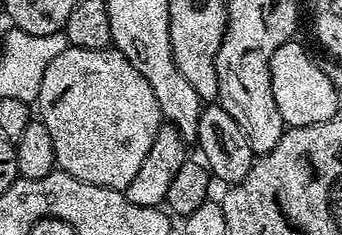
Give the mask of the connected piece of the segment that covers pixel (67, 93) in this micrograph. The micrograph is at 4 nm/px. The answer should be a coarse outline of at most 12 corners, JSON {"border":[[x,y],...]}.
{"border":[[69,46],[38,118],[59,169],[123,191],[162,125],[115,48]]}

